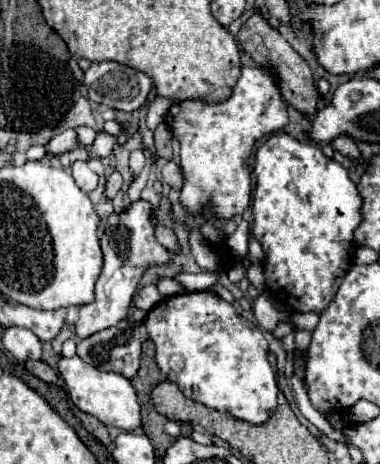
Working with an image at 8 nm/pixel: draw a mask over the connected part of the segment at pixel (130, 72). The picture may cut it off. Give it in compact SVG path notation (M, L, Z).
M117 61L91 63L83 83L91 101L121 111L139 109L153 87L153 81L145 73Z

